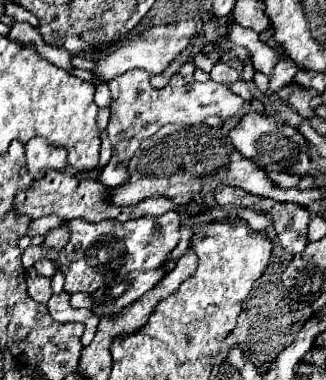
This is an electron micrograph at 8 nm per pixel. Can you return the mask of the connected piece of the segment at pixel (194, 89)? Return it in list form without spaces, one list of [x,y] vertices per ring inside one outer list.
[[[133,69],[125,71],[117,79],[111,79],[109,83],[111,91],[111,119],[107,125],[107,133],[111,133],[111,145],[113,145],[113,157],[103,167],[99,181],[105,187],[119,187],[127,181],[127,165],[133,153],[139,149],[141,141],[151,137],[155,131],[159,131],[167,123],[177,125],[199,125],[209,115],[219,115],[221,119],[229,119],[243,107],[243,99],[229,91],[227,85],[207,81],[197,83],[193,75],[185,77],[171,77],[169,83],[163,89],[153,89],[149,83],[147,71]]]

